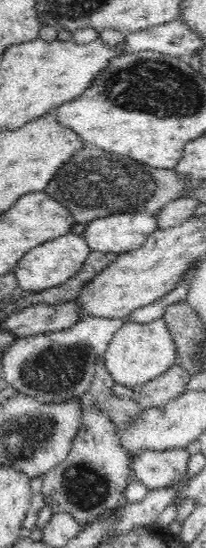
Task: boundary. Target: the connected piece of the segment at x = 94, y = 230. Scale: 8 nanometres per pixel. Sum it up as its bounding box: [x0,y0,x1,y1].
[82,213,158,255]

